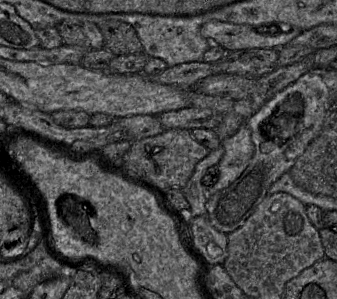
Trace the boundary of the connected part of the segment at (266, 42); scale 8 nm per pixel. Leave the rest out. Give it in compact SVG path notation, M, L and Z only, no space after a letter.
M212 20L203 24L200 28L200 34L207 40L214 40L220 46L222 46L227 52L246 50L246 49L280 49L287 45L292 39L294 39L302 30L292 27L289 24L270 24L278 25L282 29L282 32L270 35L267 33L260 33L255 27L245 24L234 24L229 22L223 22L218 20Z

